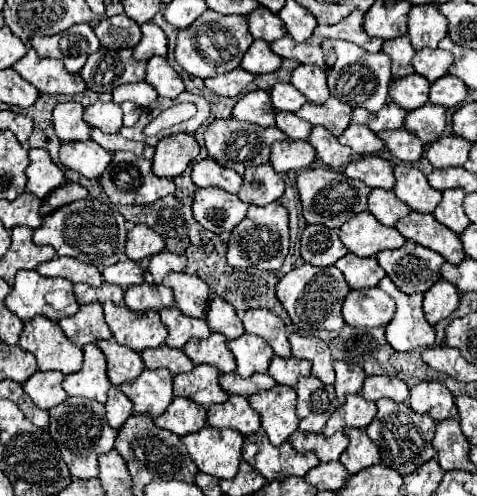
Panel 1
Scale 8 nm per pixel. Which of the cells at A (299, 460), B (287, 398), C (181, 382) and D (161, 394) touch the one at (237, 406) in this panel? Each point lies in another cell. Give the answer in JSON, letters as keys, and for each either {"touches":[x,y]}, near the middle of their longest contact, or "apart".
{"A":{"touches":[253,433]},"B":{"touches":[255,411]},"C":{"touches":[219,403]},"D":"apart"}

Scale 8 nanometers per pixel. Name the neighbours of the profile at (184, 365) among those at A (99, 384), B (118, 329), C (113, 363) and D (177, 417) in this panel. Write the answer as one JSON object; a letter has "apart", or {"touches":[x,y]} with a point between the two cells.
{"A":"apart","B":{"touches":[151,347]},"C":{"touches":[142,361]},"D":"apart"}

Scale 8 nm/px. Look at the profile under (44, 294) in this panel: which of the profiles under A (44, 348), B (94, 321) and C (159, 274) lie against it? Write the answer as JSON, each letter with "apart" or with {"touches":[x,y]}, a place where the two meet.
{"A":{"touches":[44,316]},"B":{"touches":[70,315]},"C":"apart"}

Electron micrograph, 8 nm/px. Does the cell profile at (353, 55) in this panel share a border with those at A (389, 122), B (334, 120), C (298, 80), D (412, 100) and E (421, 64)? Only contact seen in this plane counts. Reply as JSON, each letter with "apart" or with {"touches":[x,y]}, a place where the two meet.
{"A":{"touches":[367,109]},"B":{"touches":[342,101]},"C":{"touches":[326,83]},"D":{"touches":[388,89]},"E":"apart"}

